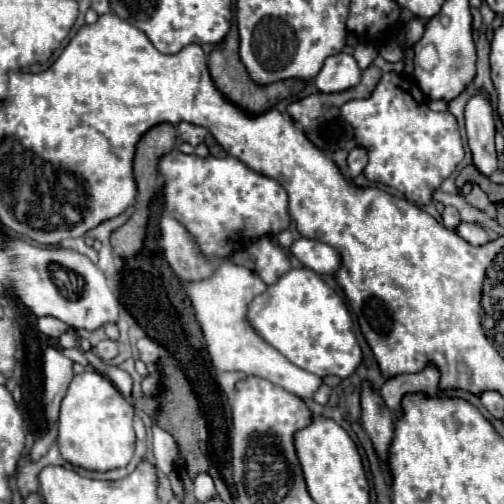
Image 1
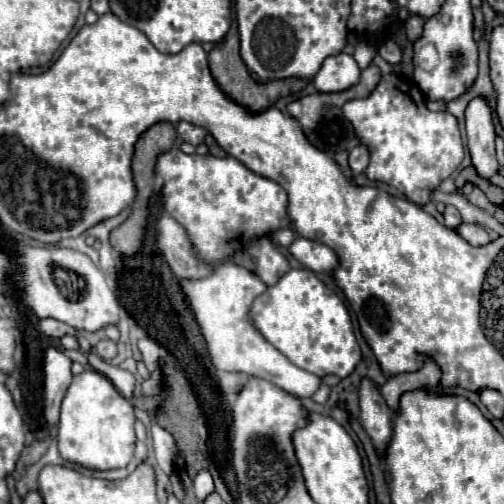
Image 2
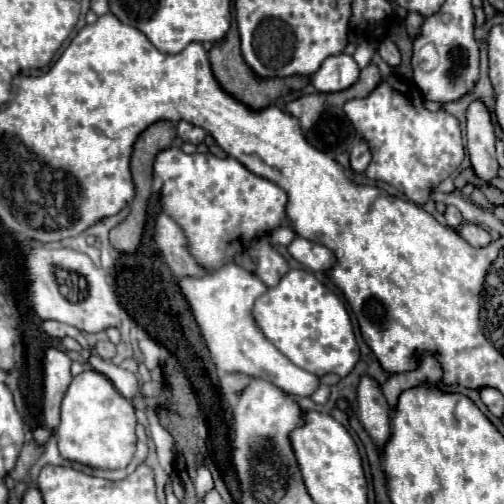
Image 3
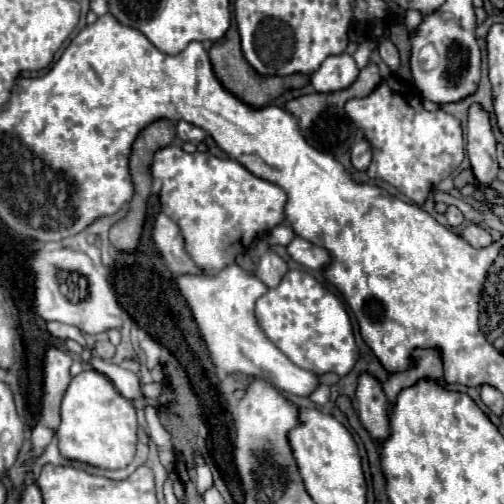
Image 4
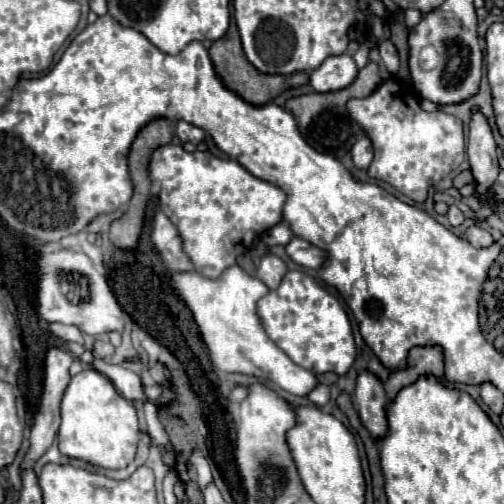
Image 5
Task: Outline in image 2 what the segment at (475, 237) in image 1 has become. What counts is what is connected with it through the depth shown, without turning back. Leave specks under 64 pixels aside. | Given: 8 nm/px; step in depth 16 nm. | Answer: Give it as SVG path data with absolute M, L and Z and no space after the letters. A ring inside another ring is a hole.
M462 222L462 224L456 228L456 232L458 232L466 242L470 242L472 246L484 246L484 244L490 242L488 232L486 232L482 226L478 226L478 224L466 224L466 222Z

